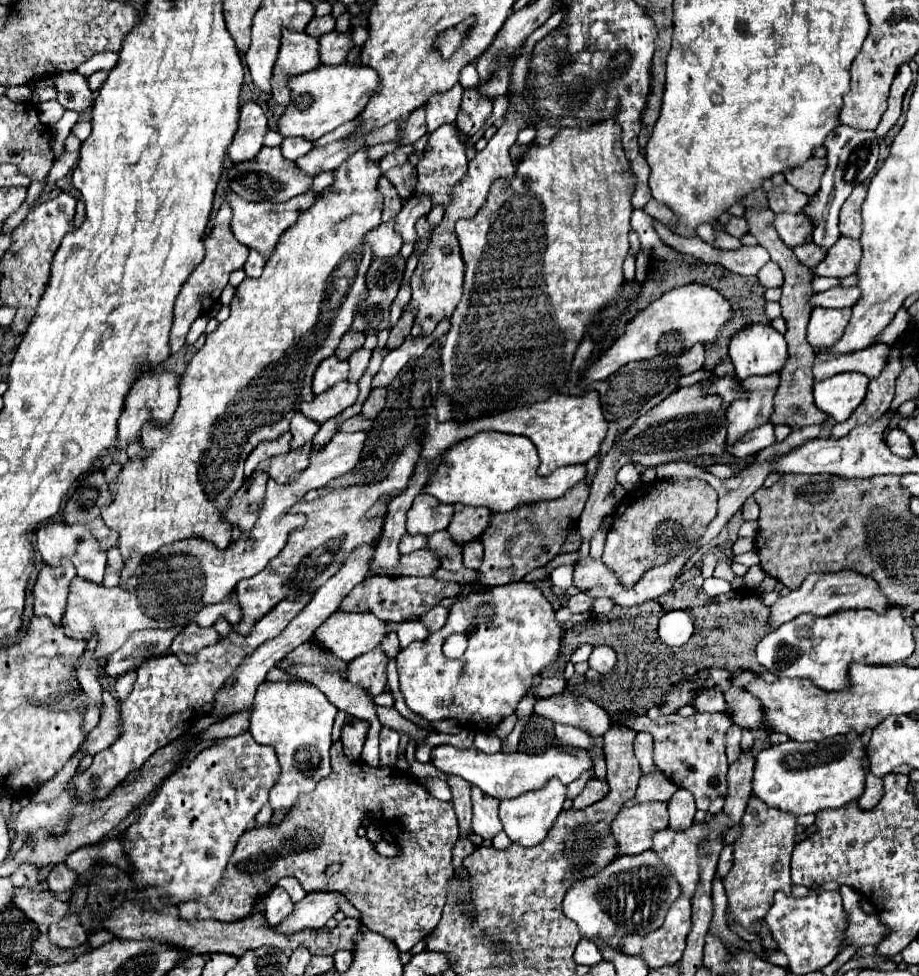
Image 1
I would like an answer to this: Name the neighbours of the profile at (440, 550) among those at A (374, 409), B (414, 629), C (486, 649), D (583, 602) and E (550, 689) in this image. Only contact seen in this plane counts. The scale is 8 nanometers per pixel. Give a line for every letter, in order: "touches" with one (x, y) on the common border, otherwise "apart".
A: apart
B: apart
C: apart
D: apart
E: apart

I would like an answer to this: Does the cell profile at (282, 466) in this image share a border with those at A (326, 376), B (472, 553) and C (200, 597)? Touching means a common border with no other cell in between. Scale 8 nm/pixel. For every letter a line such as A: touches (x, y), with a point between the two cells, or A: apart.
A: apart
B: apart
C: touches (295, 474)

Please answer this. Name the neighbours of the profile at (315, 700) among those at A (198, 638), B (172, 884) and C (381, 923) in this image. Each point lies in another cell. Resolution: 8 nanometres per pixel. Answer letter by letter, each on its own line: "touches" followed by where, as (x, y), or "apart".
A: apart
B: touches (276, 756)
C: touches (319, 780)

